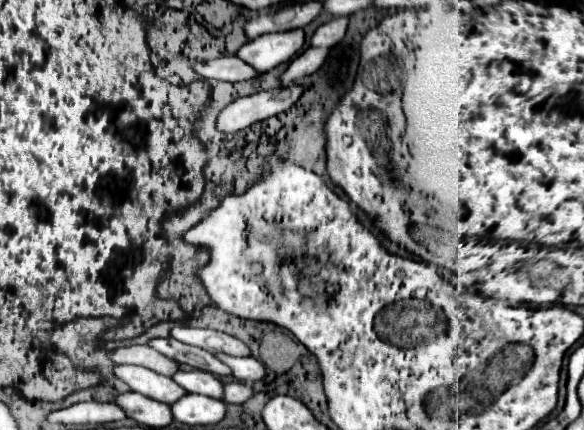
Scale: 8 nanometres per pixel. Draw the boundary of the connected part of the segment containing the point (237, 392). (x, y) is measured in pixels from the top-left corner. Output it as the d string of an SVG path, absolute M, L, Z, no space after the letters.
M224 383L224 403L244 403L252 395L252 387L246 383Z

